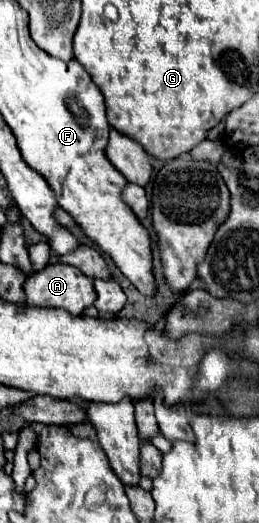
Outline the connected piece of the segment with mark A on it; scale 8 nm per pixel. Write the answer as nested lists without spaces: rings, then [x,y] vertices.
[[[49,263],[45,269],[33,273],[33,277],[27,277],[23,291],[27,295],[29,305],[45,305],[45,307],[63,307],[73,315],[79,315],[85,307],[93,305],[95,301],[95,289],[93,279],[83,275],[77,267],[65,265],[65,263]]]

